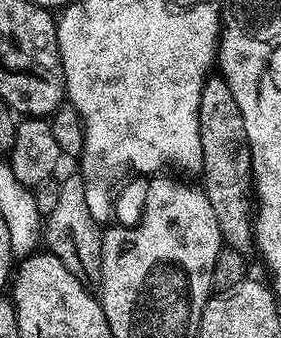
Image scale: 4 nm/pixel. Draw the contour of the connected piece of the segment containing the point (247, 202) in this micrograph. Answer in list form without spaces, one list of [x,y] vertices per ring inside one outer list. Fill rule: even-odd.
[[[208,75],[201,87],[201,103],[199,104],[199,134],[203,148],[203,168],[201,170],[201,188],[203,194],[213,206],[213,215],[217,215],[219,230],[224,242],[231,247],[247,247],[253,241],[253,186],[251,183],[251,152],[249,139],[245,135],[245,119],[241,119],[241,107],[237,99],[233,99],[233,91],[229,91],[229,83],[225,83],[222,75]]]

